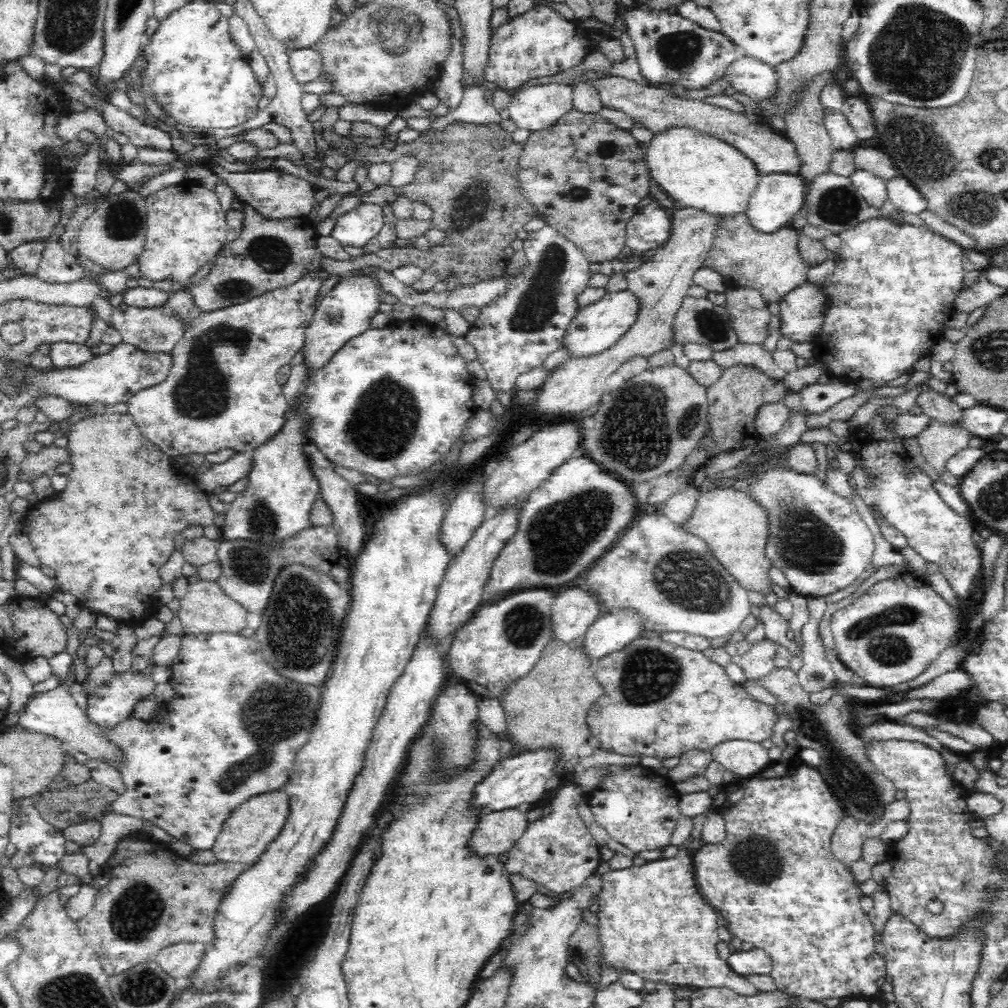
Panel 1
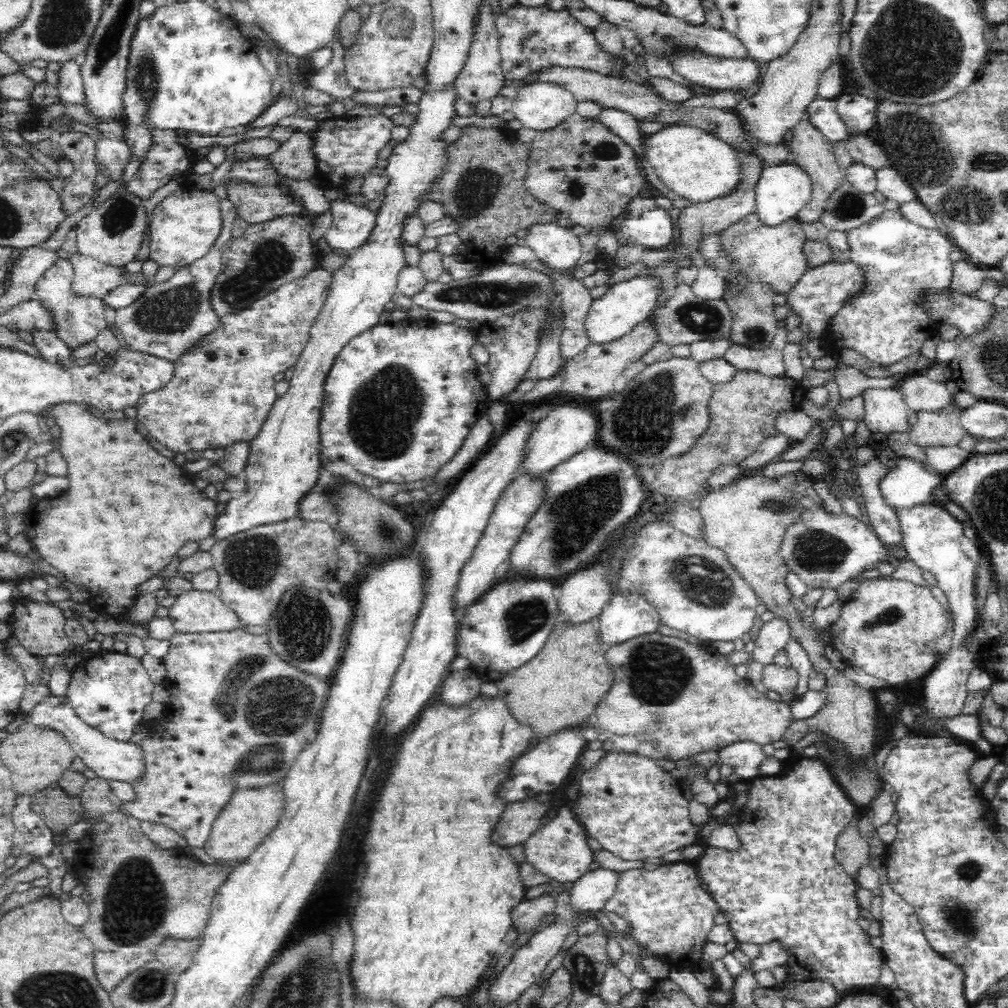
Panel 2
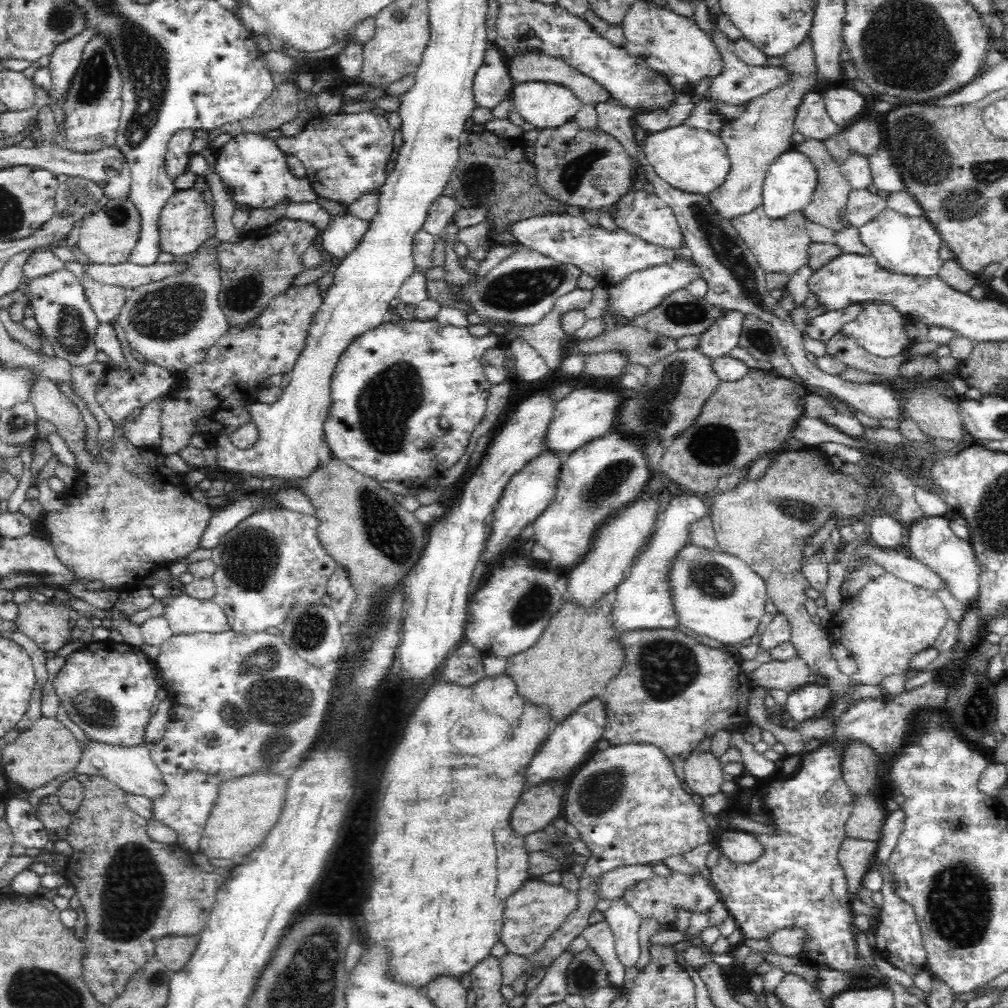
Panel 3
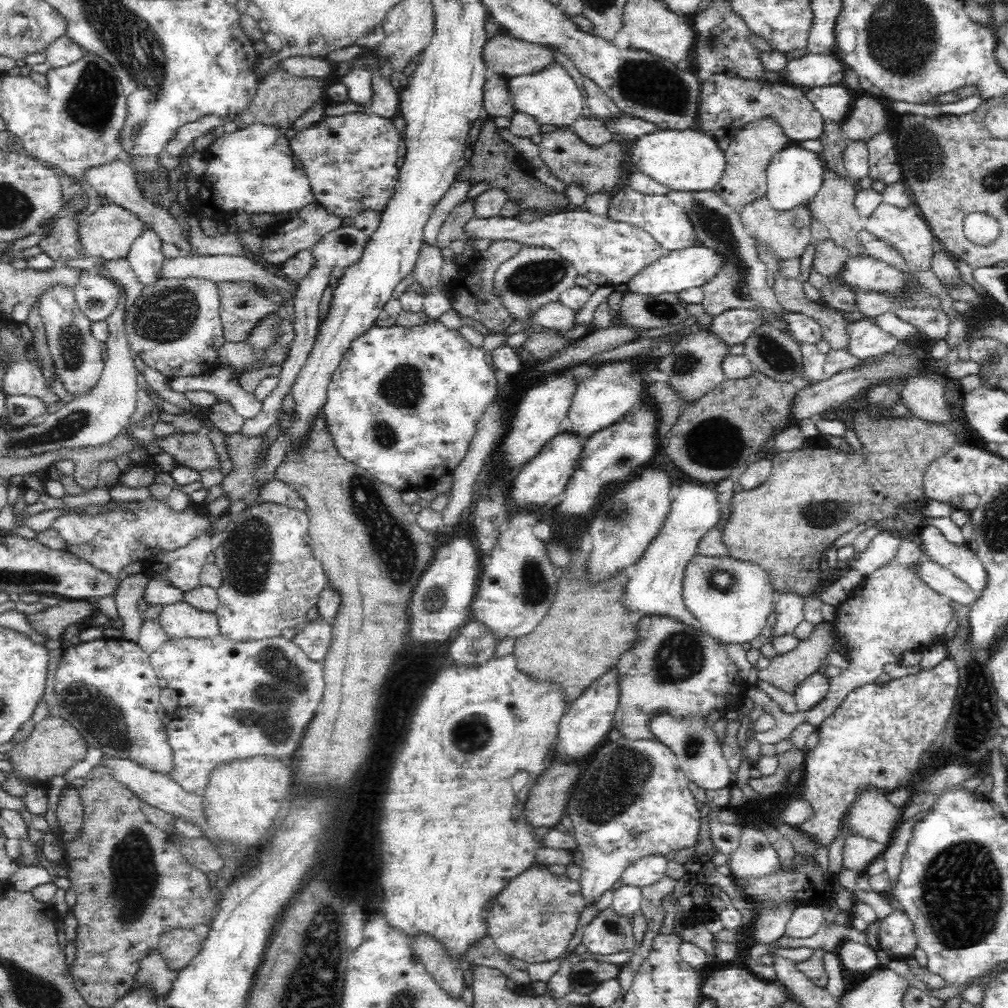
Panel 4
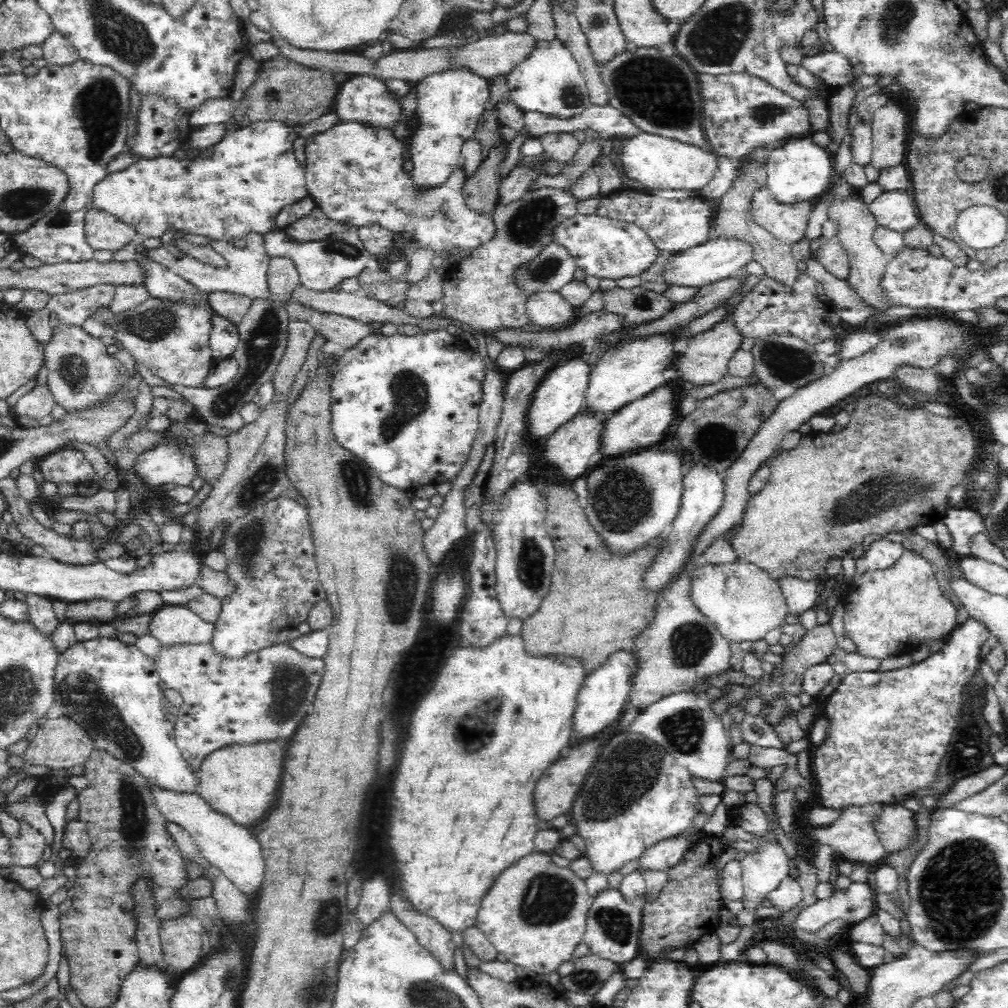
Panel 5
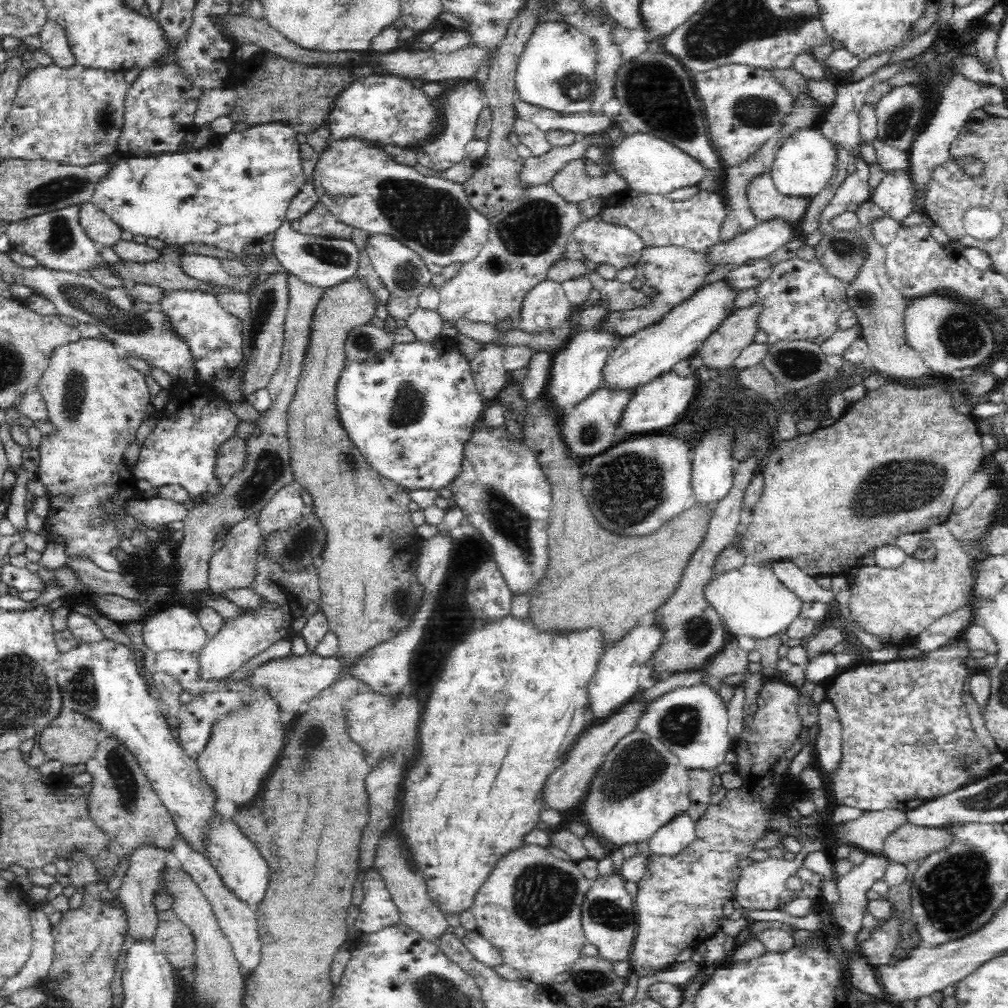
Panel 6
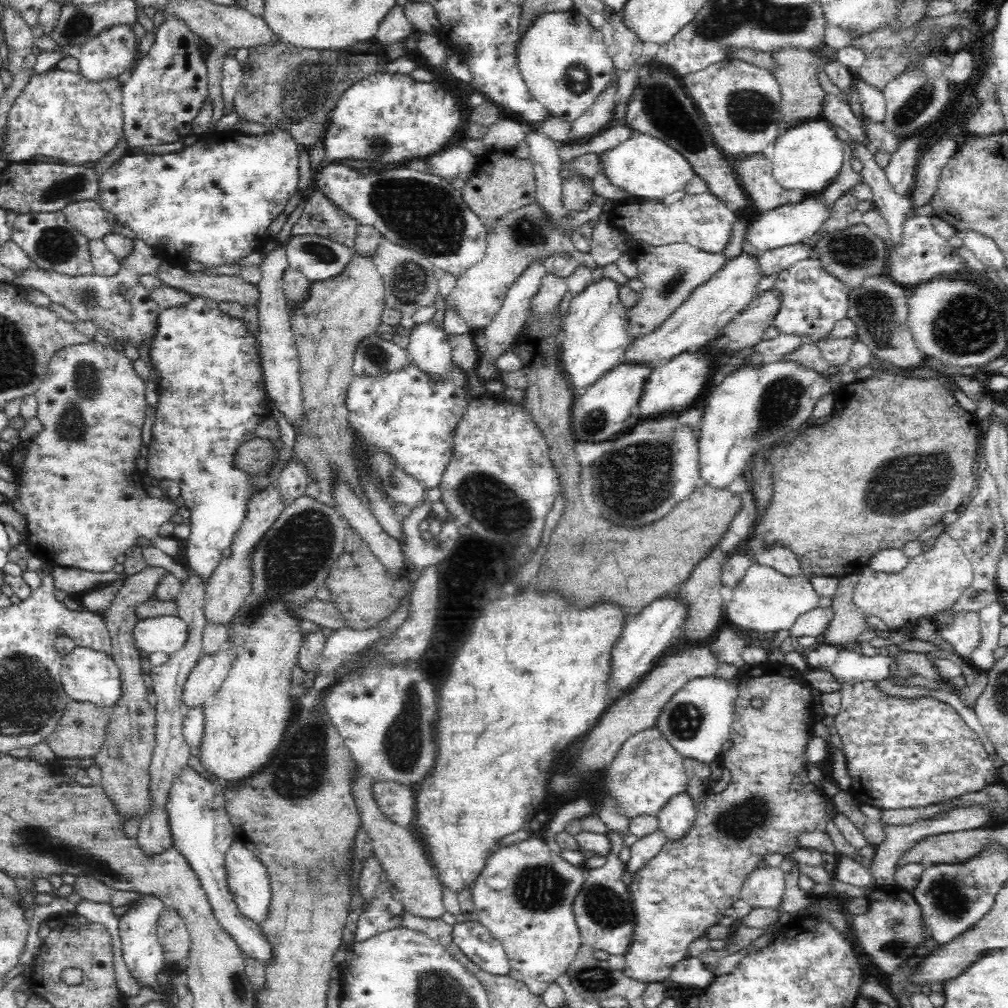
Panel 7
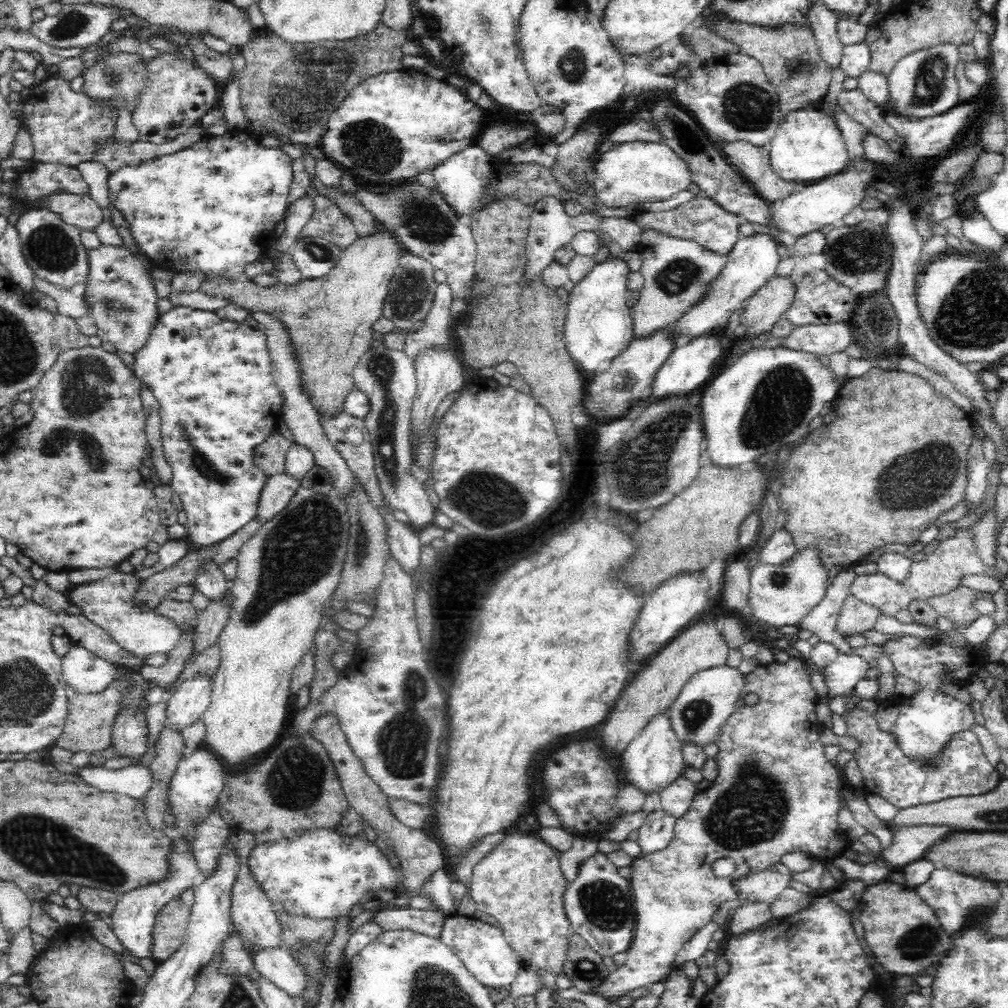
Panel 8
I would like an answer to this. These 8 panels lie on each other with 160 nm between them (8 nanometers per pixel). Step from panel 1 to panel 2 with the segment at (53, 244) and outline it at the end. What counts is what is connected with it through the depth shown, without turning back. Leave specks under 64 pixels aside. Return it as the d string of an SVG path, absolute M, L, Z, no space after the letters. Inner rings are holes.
M58 257L53 266L50 266L50 269L46 270L35 284L36 298L46 305L50 305L50 309L54 311L54 317L59 325L57 336L72 349L95 341L96 336L108 328L103 302L99 298L82 298L71 294L69 288L75 275L74 272L71 262Z

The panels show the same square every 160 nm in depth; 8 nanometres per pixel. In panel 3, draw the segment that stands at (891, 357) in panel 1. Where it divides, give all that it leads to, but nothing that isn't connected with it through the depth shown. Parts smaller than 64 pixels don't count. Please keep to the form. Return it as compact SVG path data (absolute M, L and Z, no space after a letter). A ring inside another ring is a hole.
M887 209L858 229L858 236L866 247L868 256L878 263L880 269L887 270L890 274L929 278L936 277L943 268L944 263L938 254L944 245L942 237L925 217L910 218ZM864 301L859 303L860 310L856 318L851 322L846 322L841 328L842 334L855 340L863 349L870 354L890 358L902 354L904 350L908 350L913 346L912 340L908 338L906 326L914 322L909 316L900 313L898 307L885 305L878 301Z

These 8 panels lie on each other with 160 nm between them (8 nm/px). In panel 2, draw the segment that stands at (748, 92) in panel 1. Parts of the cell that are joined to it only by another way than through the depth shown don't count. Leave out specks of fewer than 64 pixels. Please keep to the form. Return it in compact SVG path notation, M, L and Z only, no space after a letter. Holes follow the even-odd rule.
M678 52L670 58L674 71L688 81L715 90L748 90L759 85L760 63L752 57L712 58Z

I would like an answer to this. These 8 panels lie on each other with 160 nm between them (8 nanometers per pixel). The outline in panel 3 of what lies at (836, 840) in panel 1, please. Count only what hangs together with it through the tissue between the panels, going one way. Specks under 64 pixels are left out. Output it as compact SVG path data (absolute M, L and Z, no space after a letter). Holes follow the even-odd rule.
M846 836L843 840L837 858L839 865L844 869L850 899L856 898L862 888L863 876L869 871L871 862L875 858L877 842L855 839Z

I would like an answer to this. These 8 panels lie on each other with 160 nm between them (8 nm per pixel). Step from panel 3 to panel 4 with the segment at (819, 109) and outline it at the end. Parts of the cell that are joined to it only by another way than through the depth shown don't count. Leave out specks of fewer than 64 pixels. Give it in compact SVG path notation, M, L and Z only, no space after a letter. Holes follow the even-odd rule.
M712 74L706 80L699 83L699 107L697 110L697 128L706 131L706 133L712 135L718 141L722 138L730 140L732 135L743 127L748 121L753 121L763 117L766 114L772 115L772 117L778 118L778 124L782 125L784 133L788 138L792 139L795 143L799 143L803 140L818 140L825 133L825 122L822 115L814 103L810 102L808 95L805 93L803 87L792 87L783 85L782 83L771 84L755 84L755 82L747 82L747 79L740 79L740 77L729 77L725 74Z

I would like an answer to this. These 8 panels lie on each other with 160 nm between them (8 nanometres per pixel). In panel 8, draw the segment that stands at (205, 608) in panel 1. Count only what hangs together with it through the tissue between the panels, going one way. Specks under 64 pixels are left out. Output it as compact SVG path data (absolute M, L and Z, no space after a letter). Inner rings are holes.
M116 570L96 581L74 585L67 596L74 607L80 607L81 614L106 630L122 648L140 659L145 659L149 654L166 654L176 648L181 630L175 621L158 614L155 610L142 611L134 608L132 596L138 590L140 581L141 579L136 578L133 573Z

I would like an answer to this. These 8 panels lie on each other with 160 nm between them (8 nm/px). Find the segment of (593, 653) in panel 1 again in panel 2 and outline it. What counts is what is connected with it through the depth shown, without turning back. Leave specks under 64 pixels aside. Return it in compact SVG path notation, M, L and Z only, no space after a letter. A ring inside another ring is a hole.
M633 590L630 594L612 595L608 604L596 618L597 639L605 648L622 644L642 634L656 632L660 626L658 613L655 608L638 596Z

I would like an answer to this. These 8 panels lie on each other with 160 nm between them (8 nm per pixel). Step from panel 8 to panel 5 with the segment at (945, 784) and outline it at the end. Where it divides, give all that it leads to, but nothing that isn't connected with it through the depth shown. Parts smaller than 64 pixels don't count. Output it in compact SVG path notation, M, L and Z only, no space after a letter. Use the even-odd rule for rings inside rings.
M969 618L959 622L941 650L930 654L925 662L912 664L893 671L856 672L846 674L841 684L829 696L824 711L828 736L814 748L811 780L817 804L830 810L843 811L850 806L866 804L899 804L920 787L934 780L938 762L950 744L960 706L964 686L971 682L982 659L980 646L992 636L992 631L980 619Z

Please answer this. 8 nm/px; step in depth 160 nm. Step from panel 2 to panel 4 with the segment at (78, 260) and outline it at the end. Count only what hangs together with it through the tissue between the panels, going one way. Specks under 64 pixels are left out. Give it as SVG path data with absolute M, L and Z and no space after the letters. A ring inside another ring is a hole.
M183 253L174 259L165 259L162 268L158 270L157 276L160 279L183 279L183 278L205 278L220 283L224 281L252 281L265 288L283 290L291 296L295 296L297 290L296 285L284 281L282 277L278 277L273 271L267 271L260 264L256 264L246 256L193 256L184 255Z

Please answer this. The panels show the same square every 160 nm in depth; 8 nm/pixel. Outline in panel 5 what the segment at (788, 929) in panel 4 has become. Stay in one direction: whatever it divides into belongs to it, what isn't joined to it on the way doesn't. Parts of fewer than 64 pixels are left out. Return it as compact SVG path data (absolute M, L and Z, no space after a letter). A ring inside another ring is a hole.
M851 883L846 890L840 890L826 900L802 908L793 922L793 927L802 932L816 934L820 928L834 919L854 925L868 918L876 910L875 892L868 883Z

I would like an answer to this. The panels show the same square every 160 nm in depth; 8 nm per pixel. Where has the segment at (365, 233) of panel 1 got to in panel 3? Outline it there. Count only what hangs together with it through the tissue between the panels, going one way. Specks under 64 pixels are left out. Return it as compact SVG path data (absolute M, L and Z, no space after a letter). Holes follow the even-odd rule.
M349 212L331 216L328 229L320 236L321 249L340 261L350 254L368 231L369 222Z

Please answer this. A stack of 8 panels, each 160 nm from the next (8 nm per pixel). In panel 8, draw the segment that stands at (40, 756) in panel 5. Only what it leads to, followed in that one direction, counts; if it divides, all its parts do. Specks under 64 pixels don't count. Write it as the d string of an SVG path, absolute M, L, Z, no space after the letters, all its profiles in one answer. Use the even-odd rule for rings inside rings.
M118 680L114 682L104 693L98 695L69 695L68 714L65 720L65 726L62 734L54 746L64 748L68 752L94 752L103 751L111 746L112 723L119 708L119 702L122 700L122 687Z

